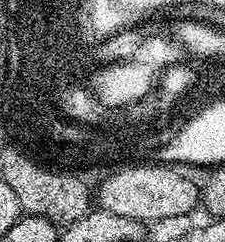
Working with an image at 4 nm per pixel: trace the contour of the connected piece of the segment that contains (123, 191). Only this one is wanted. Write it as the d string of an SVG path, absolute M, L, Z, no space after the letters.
M130 163L125 167L115 168L113 170L115 173L99 189L96 189L97 204L103 209L112 211L112 215L124 215L124 219L132 219L143 223L170 221L173 217L182 217L185 213L192 212L194 208L199 208L200 189L197 184L194 186L184 174L177 173L174 169L177 168L166 163Z

